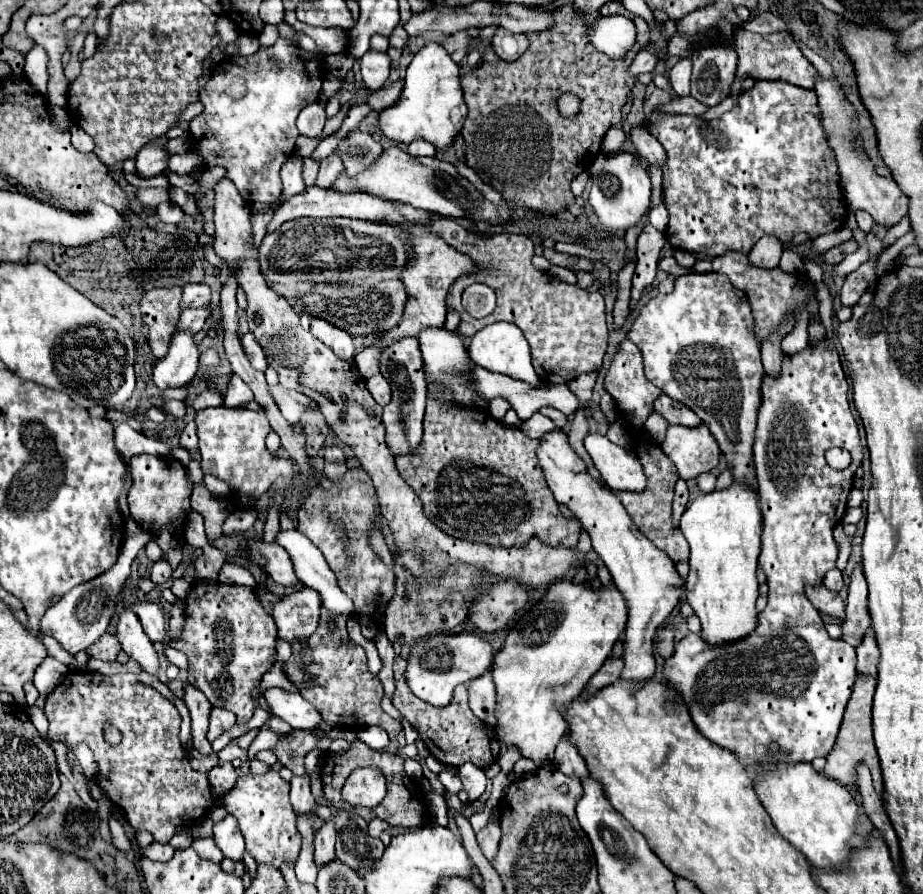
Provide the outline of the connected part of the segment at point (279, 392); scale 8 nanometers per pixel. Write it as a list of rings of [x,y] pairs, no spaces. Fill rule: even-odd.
[[[277,383],[275,387],[269,387],[269,393],[273,395],[279,411],[283,413],[283,417],[289,421],[289,423],[297,423],[305,405],[313,405],[313,399],[309,399],[307,395],[299,393],[299,391],[289,391],[289,389],[283,389],[281,383]]]

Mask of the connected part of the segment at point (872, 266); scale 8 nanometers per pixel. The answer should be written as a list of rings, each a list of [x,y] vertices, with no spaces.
[[[879,255],[871,257],[857,271],[853,271],[853,273],[849,273],[845,277],[845,283],[843,283],[841,295],[839,295],[843,305],[853,307],[859,301],[859,297],[867,291],[867,287],[877,281],[877,271],[875,271],[877,269],[877,261],[879,261]]]

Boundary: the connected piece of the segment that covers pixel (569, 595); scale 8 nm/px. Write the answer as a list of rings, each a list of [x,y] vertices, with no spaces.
[[[555,583],[547,595],[537,603],[507,635],[503,649],[493,661],[493,681],[497,687],[497,725],[503,727],[503,743],[519,747],[523,757],[529,757],[537,767],[553,761],[555,745],[567,729],[563,707],[577,699],[587,681],[605,663],[613,643],[621,637],[627,623],[627,605],[615,585],[601,587],[601,593],[593,593],[591,587],[573,583]]]

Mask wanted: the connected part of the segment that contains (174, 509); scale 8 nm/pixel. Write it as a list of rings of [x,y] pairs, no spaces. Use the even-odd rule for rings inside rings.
[[[133,455],[129,459],[131,479],[133,485],[129,489],[129,511],[131,517],[139,523],[141,529],[145,529],[149,535],[159,533],[159,529],[171,521],[177,521],[181,513],[187,513],[191,509],[189,497],[191,497],[191,483],[185,477],[185,467],[177,463],[171,457],[159,459],[153,455]]]

